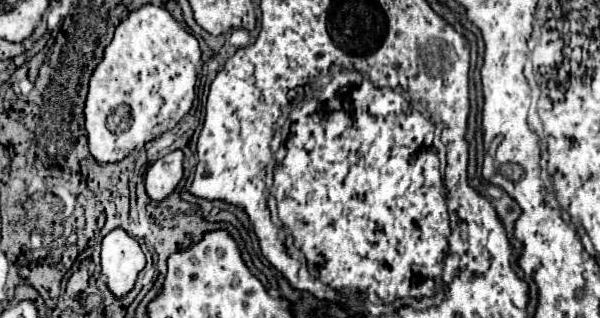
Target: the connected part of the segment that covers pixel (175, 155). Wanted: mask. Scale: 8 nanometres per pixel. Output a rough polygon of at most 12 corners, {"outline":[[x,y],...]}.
{"outline":[[183,152],[161,156],[145,176],[147,196],[163,200],[183,178]]}

